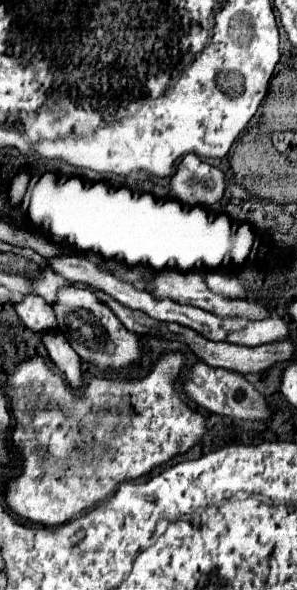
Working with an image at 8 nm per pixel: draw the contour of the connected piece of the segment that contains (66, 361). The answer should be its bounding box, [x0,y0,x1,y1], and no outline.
[42,331,84,389]

